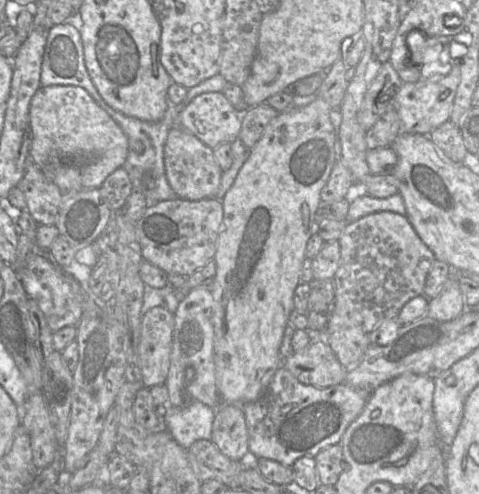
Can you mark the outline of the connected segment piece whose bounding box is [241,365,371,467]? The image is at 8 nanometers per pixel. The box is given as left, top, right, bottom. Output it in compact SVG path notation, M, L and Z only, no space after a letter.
M281 365L258 400L241 404L249 434L249 451L258 459L274 460L286 467L292 467L303 456L315 457L322 449L340 443L344 432L360 415L370 395L359 392L346 382L327 388L302 384Z

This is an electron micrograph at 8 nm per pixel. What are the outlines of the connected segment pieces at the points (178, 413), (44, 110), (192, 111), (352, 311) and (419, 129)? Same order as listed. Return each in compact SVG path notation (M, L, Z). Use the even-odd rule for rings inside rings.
M199 402L184 408L172 407L164 416L166 429L184 449L197 440L211 440L215 409Z
M41 86L31 100L30 122L31 161L39 166L54 161L79 165L84 189L99 189L105 179L126 161L129 151L127 136L83 87Z
M205 92L181 109L177 124L215 149L222 143L231 143L238 138L241 114L222 92Z
M389 211L366 215L347 224L338 241L340 261L333 278L335 297L327 326L323 331L326 335L340 327L348 326L357 326L364 332L370 333L382 321L398 317L400 310L408 301L423 295L435 256L417 235L406 216Z
M456 61L448 74L421 78L417 82L403 82L393 101L402 124L402 131L429 135L434 129L450 120L460 80L459 61Z

